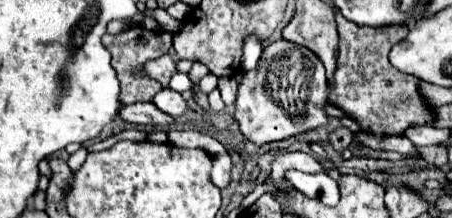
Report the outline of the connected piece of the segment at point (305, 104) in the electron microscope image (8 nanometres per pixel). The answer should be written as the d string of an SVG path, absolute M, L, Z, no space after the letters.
M281 39L263 51L257 69L245 73L235 101L235 119L249 141L263 145L325 125L325 97L327 77L323 63L309 49Z

